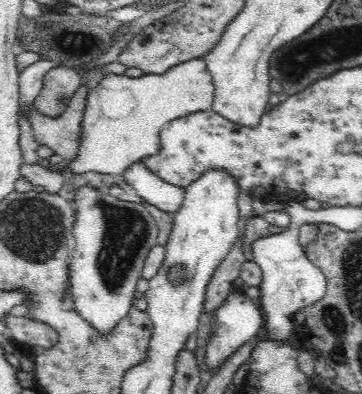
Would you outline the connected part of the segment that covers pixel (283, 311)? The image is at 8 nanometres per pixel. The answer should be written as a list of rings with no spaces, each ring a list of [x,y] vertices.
[[[289,223],[278,233],[266,233],[262,237],[250,239],[245,250],[248,251],[249,261],[260,269],[260,283],[256,285],[257,307],[261,313],[263,324],[259,337],[266,341],[280,343],[288,339],[292,333],[292,317],[304,305],[314,303],[325,292],[325,277],[303,252],[299,243],[299,226]]]

